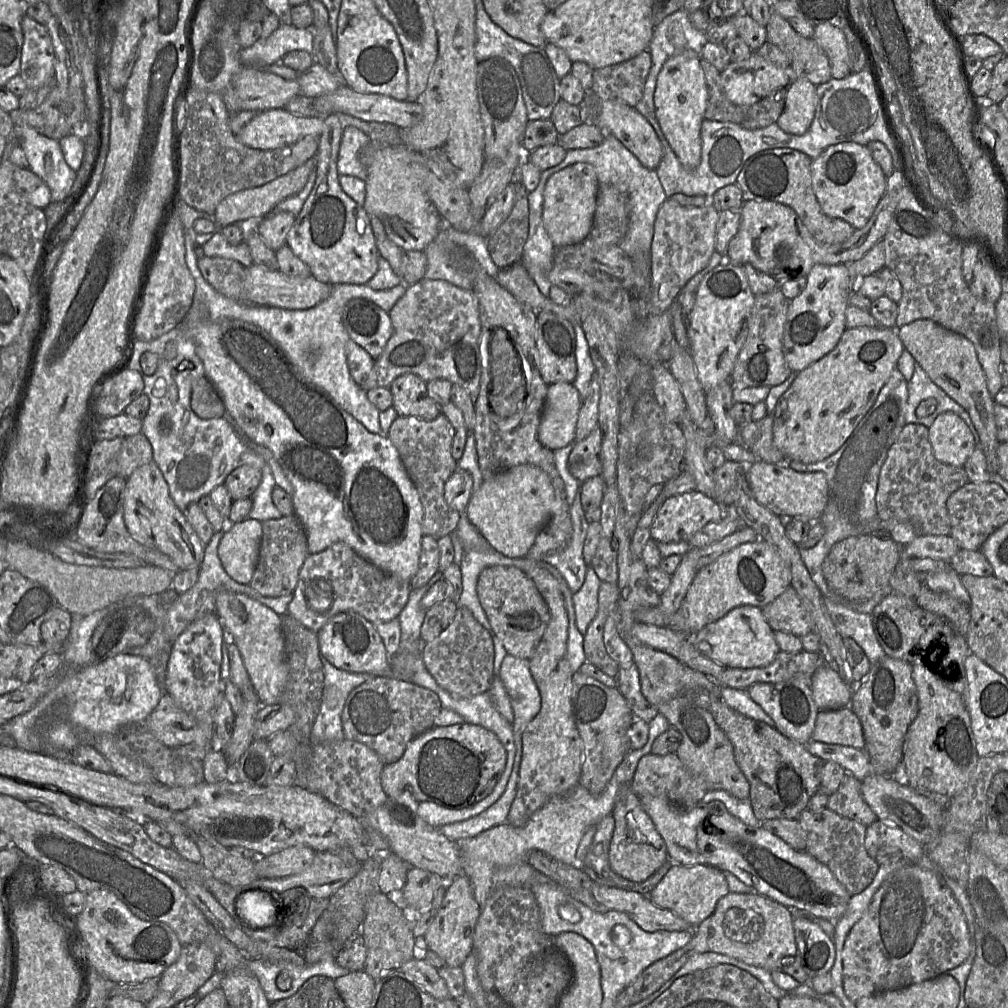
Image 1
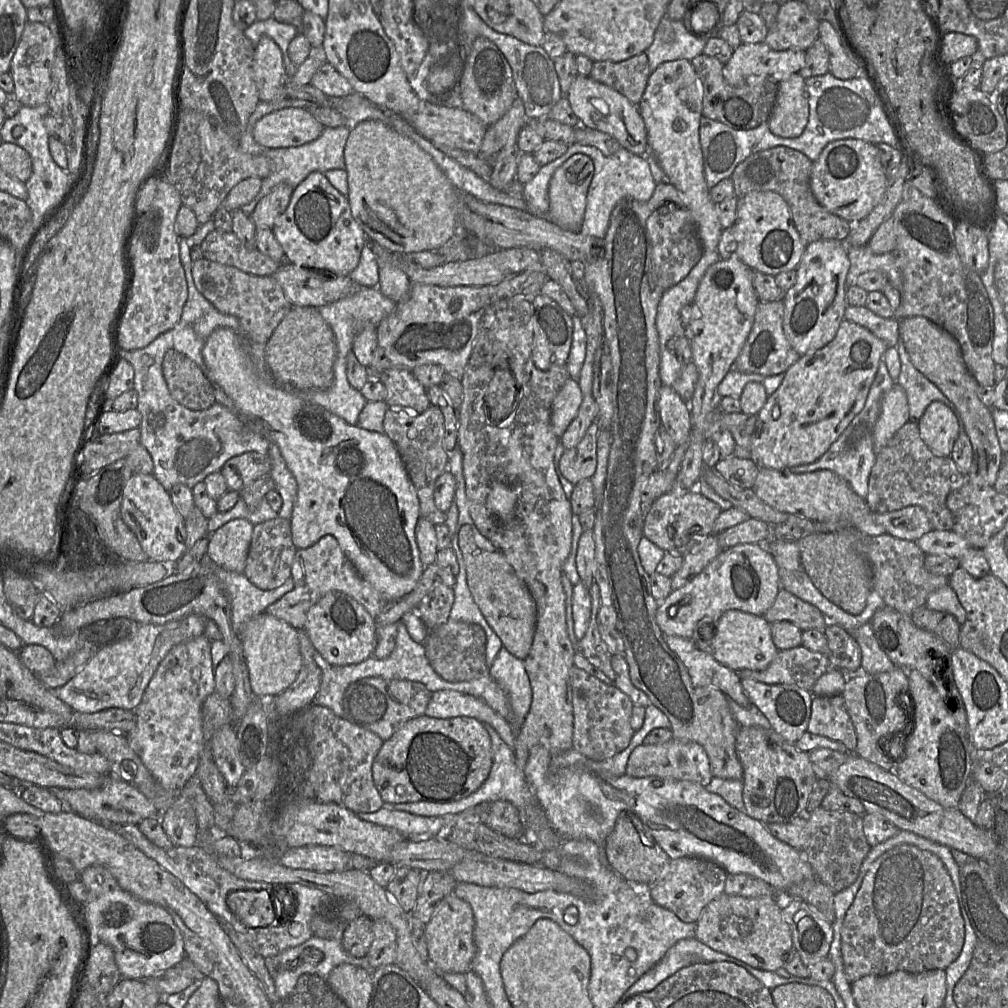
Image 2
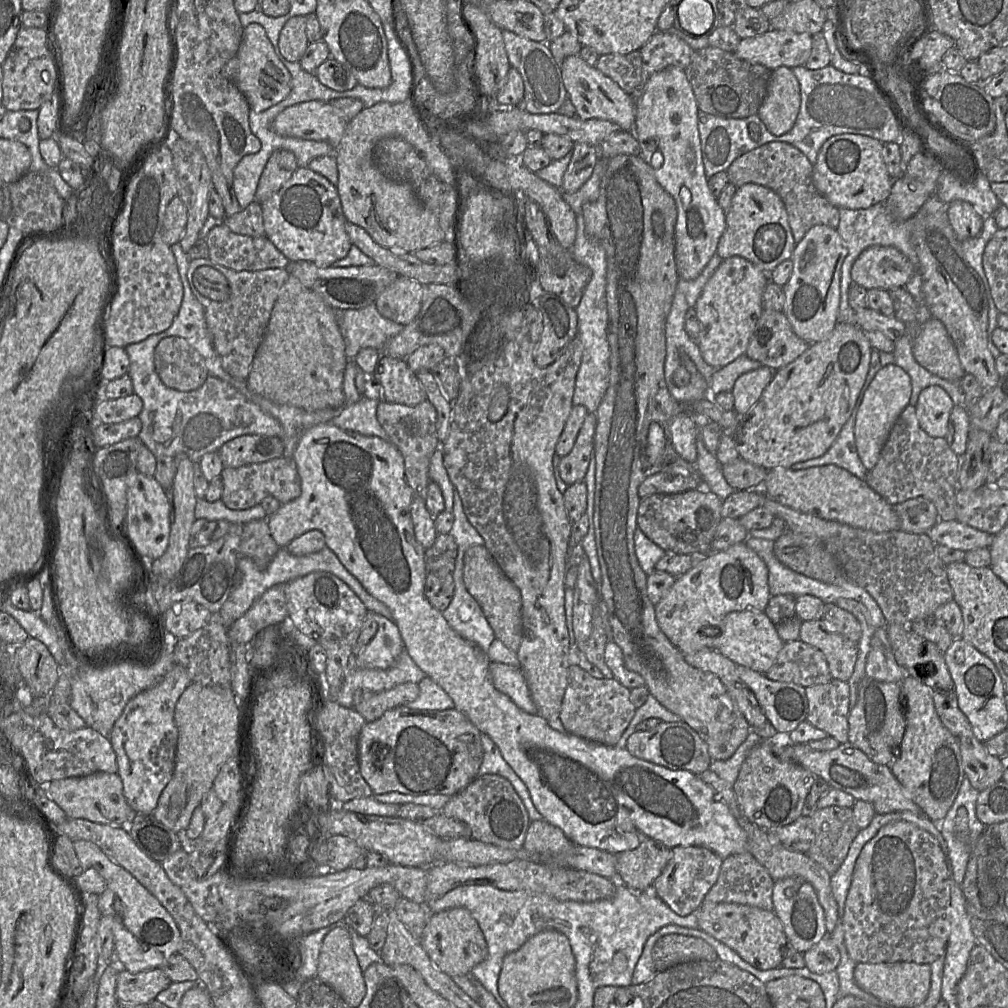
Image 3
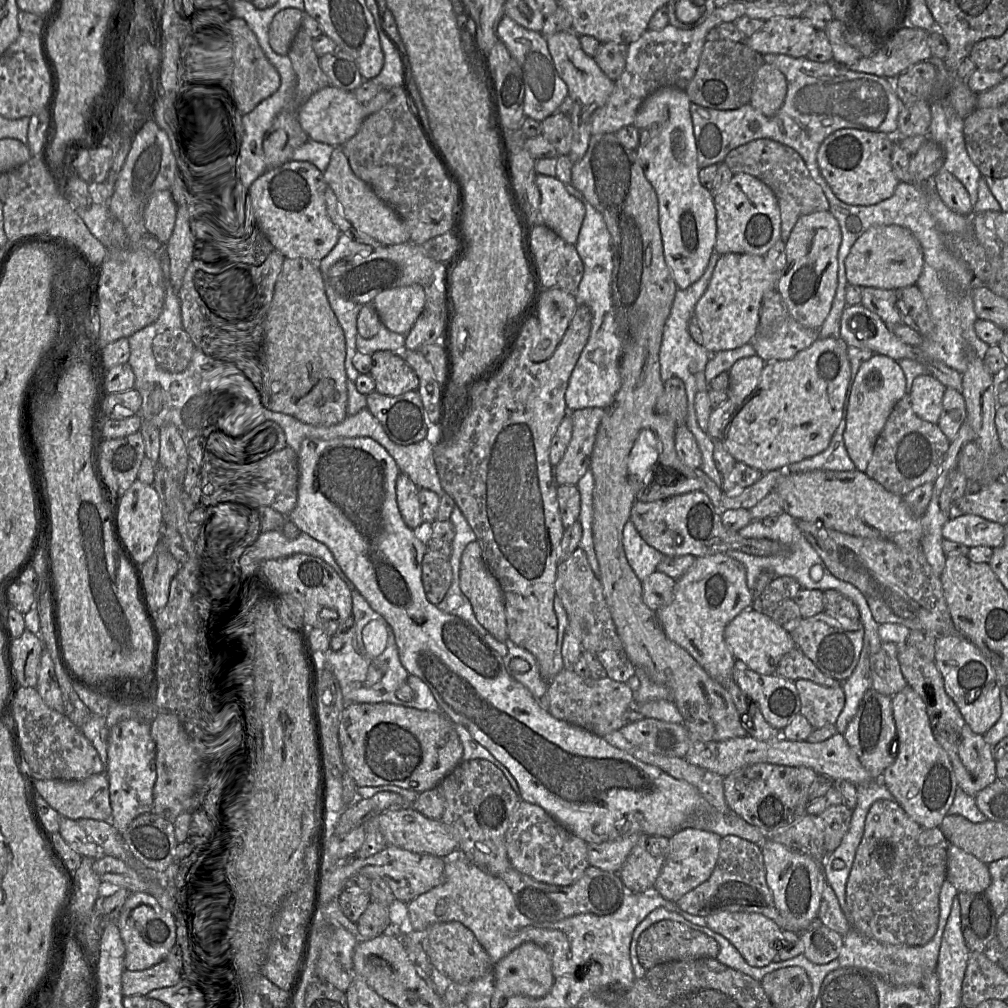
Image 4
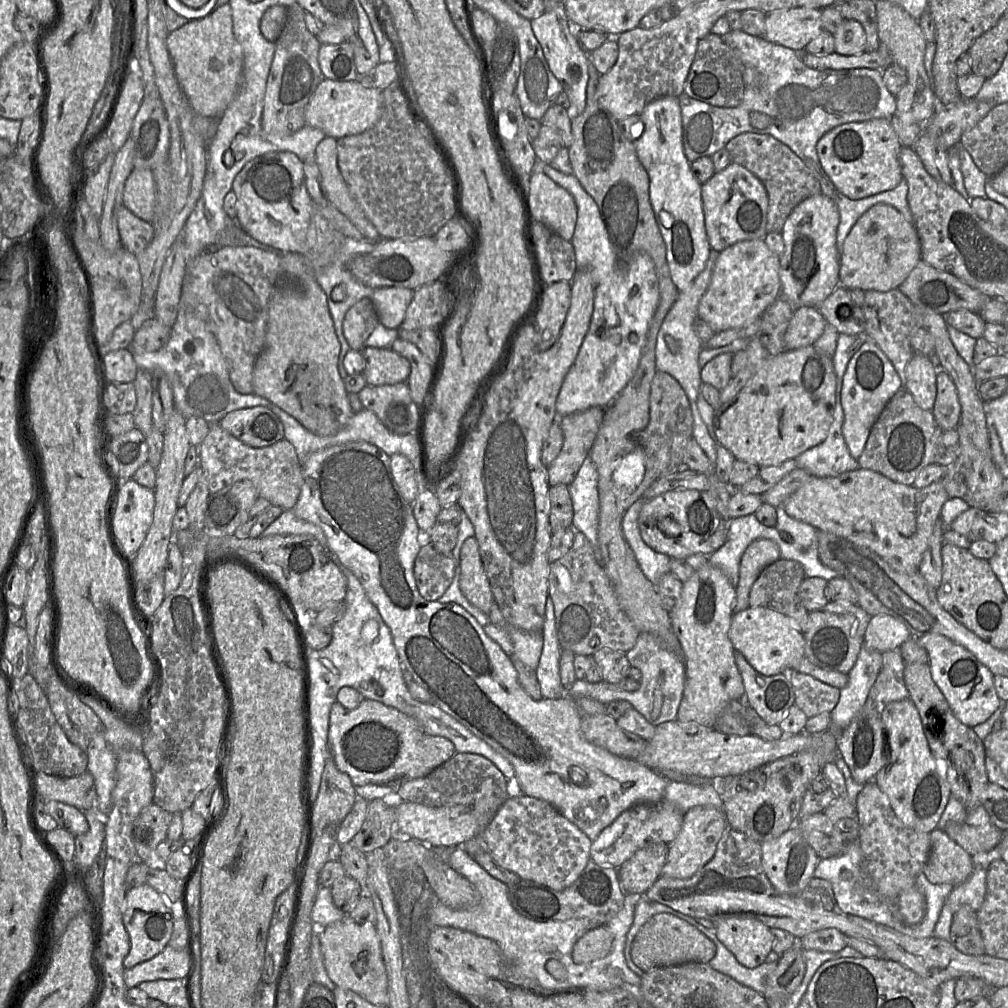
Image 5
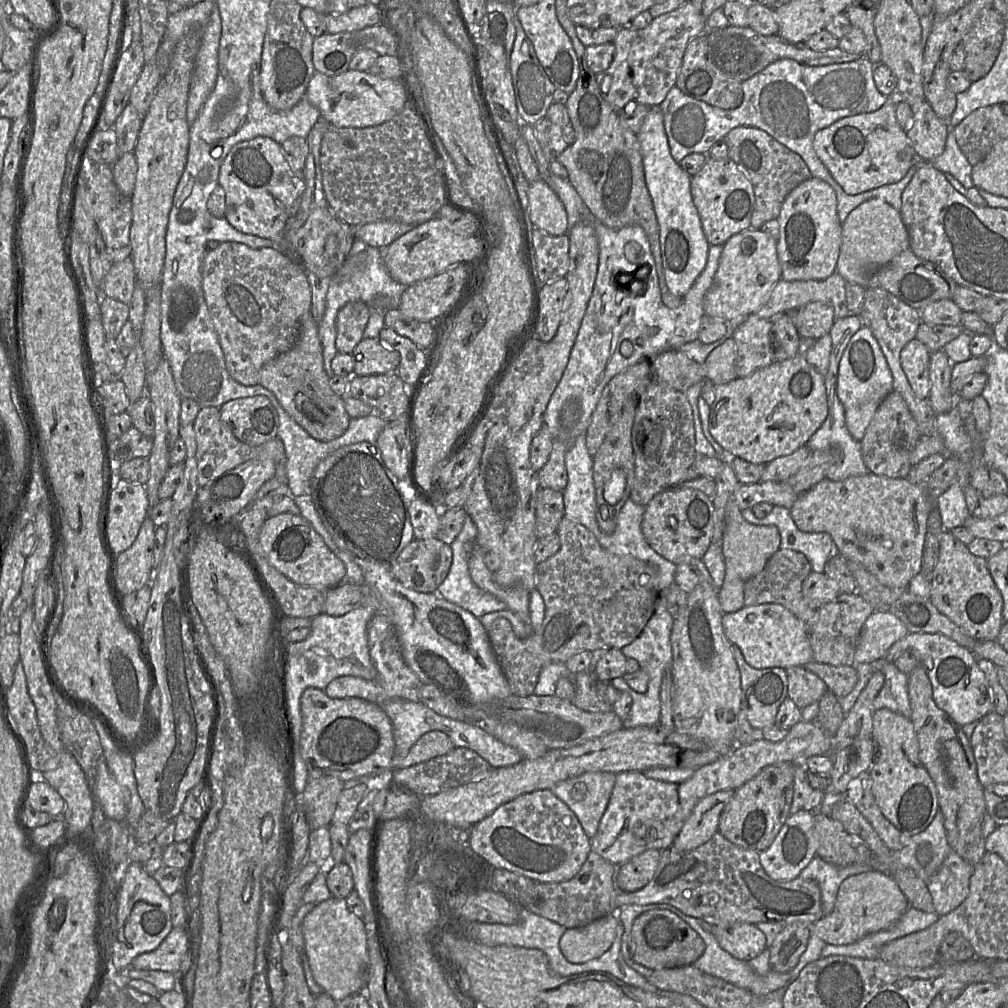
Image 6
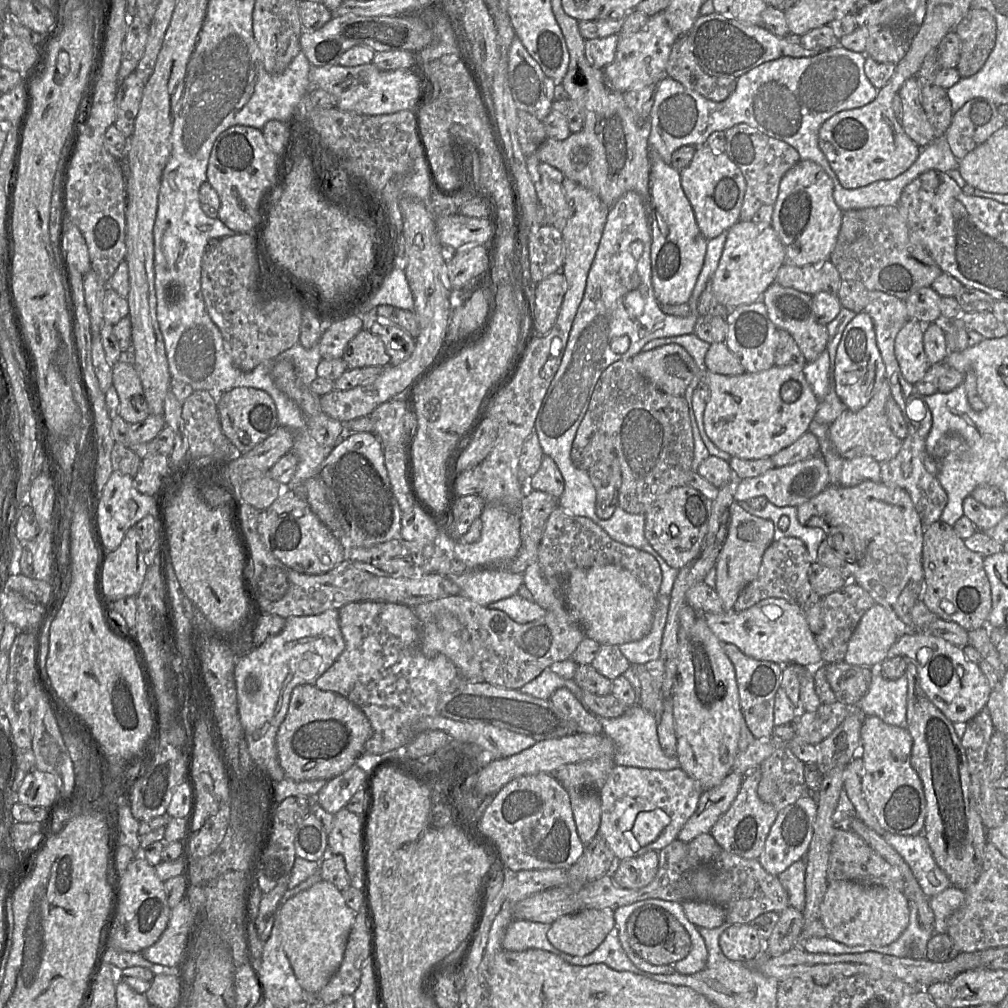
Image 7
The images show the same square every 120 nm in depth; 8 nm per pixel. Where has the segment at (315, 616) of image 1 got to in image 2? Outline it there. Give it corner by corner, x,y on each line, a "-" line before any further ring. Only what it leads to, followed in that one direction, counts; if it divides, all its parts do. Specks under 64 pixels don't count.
331,535
323,536
311,547
297,549
291,567
291,577
294,581
292,591
269,605
264,613
288,623
297,630
303,630
310,608
321,597
332,591
342,592
355,599
367,610
373,619
389,602
393,602
375,590
357,573
340,548
337,540

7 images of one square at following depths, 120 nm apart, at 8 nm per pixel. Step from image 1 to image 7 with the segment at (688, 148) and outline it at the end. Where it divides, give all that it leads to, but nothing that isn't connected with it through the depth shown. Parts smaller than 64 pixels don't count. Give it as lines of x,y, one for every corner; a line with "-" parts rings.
650,150
651,282
660,305
688,303
704,265
708,240
701,233
681,186
680,171

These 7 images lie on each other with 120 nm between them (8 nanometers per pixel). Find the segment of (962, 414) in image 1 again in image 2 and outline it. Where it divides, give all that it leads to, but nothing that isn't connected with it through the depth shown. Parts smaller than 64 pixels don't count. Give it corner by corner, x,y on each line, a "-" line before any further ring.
900,337
896,348
901,361
901,371
896,383
903,388
907,395
910,419
918,421
931,402
940,401
953,410
958,422
962,421
960,412
952,401
914,367

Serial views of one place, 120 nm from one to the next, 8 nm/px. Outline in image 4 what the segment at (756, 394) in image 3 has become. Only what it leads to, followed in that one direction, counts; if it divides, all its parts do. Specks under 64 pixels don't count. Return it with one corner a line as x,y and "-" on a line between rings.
758,355
737,360
729,370
728,397
741,403
758,385
766,362

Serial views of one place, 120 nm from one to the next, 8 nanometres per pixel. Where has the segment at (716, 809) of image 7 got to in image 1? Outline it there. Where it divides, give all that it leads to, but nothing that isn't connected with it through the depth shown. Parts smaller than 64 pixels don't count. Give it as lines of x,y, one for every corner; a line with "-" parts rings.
672,863
661,881
649,893
649,898
656,906
672,911
694,929
713,913
717,902
729,892
725,875
719,868
705,864

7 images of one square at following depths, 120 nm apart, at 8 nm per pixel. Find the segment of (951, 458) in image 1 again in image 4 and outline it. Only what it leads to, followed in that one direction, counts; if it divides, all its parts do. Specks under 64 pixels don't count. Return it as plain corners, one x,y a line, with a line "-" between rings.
932,375
916,377
909,394
915,414
926,422
938,425
945,390
946,387

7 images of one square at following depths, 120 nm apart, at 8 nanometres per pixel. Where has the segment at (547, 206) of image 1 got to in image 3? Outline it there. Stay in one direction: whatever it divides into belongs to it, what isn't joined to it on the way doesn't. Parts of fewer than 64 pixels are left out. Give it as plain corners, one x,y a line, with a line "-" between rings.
574,143
572,156
563,175
561,190
563,194
578,191
590,178
600,158
596,146
586,143

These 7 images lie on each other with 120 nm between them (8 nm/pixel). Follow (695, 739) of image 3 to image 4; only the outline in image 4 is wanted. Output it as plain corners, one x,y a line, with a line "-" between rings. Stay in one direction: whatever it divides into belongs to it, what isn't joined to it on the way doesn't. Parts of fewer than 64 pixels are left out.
644,718
624,725
619,732
634,746
653,754
684,758
691,744
682,723

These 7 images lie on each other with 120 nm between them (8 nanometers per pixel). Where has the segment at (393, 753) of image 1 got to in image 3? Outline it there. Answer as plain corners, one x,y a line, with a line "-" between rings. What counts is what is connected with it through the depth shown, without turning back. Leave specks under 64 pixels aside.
406,682
398,684
390,689
376,693
365,693
363,701
355,705
357,711
366,723
378,720
383,714
393,708
406,706
419,696
418,684

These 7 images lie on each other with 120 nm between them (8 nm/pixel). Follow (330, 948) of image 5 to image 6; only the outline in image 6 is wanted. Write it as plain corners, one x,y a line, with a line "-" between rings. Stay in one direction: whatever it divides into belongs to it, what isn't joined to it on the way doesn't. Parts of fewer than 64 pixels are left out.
333,896
315,905
302,922
304,953
312,975
323,993
336,1002
365,992
370,978
370,959
365,925
353,914
345,899

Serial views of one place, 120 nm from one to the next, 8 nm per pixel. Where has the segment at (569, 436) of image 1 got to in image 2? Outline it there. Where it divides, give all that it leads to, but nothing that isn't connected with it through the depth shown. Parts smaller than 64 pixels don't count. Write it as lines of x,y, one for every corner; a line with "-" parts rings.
568,378
561,387
551,406
550,424
559,438
576,417
583,401
583,394
577,380

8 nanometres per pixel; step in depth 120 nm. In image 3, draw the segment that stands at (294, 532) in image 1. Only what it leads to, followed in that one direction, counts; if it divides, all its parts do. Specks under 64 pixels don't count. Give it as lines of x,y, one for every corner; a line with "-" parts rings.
267,519
252,521
243,526
239,555
252,559
260,570
268,567
279,550
280,547
271,535

